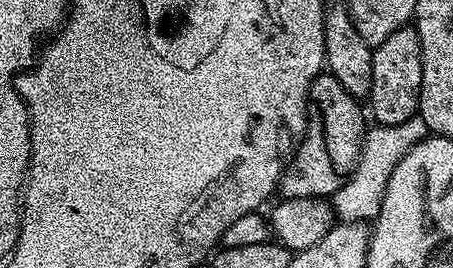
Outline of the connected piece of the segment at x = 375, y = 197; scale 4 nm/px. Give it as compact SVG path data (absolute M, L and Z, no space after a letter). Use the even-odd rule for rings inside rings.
M418 116L409 118L405 122L397 122L397 126L385 126L375 124L368 127L363 134L363 145L359 151L359 160L355 163L355 169L351 176L330 197L329 203L334 215L344 224L349 222L371 222L379 215L381 202L385 198L385 186L389 186L389 178L393 178L393 170L413 146L417 146L422 140L426 140L429 133L425 122Z

